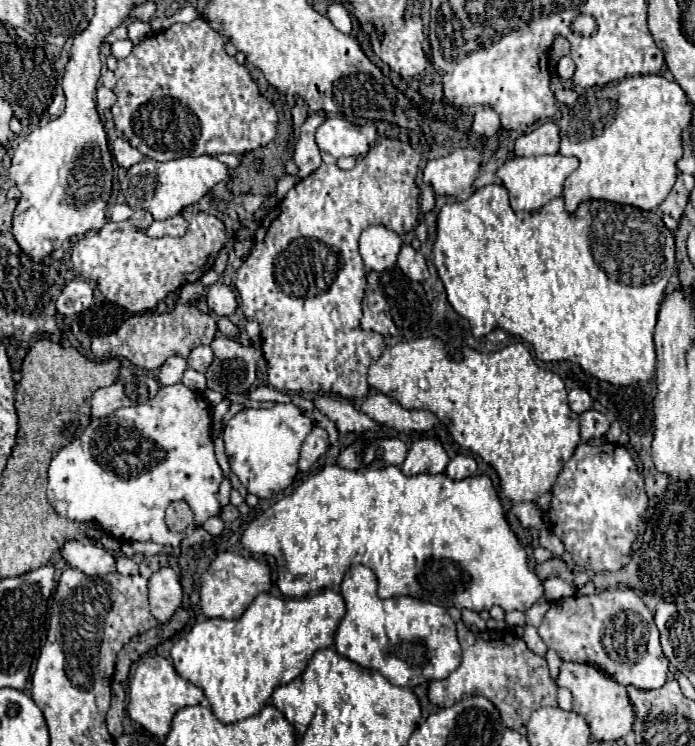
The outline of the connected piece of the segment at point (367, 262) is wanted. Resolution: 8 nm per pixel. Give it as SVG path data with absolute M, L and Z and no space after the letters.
M370 226L360 236L360 256L366 270L386 270L396 264L402 240L384 226Z

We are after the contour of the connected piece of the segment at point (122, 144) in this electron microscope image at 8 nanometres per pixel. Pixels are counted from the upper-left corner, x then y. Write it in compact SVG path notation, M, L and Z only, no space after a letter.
M118 138L114 144L112 144L112 154L114 154L114 158L116 158L116 162L122 166L122 168L130 168L130 166L134 166L134 164L138 164L144 156L136 150L136 148L132 148L130 144L128 144L128 140L124 140L124 138Z

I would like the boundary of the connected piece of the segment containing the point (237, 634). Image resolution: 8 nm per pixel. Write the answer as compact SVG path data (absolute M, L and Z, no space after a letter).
M322 590L316 596L306 598L286 598L286 602L282 598L274 598L272 594L260 594L252 600L252 604L238 620L210 618L192 626L186 636L174 642L170 656L176 672L204 692L214 716L222 724L232 724L258 714L262 704L266 704L272 696L274 688L292 682L296 676L300 676L300 672L304 672L308 660L314 656L316 650L332 648L334 632L344 612L344 600L334 590Z

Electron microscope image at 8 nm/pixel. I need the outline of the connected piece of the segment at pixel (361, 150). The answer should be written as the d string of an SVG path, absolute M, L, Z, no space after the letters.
M328 118L316 130L316 144L320 150L332 154L334 158L352 156L362 158L370 146L376 142L378 130L374 126L358 126L346 118Z

